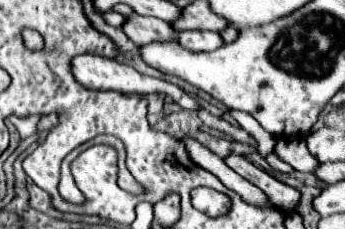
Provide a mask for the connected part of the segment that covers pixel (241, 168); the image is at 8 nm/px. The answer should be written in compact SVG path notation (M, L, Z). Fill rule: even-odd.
M229 154L227 158L223 158L225 164L235 170L239 176L243 176L245 180L249 180L251 184L259 186L267 196L269 200L277 206L277 208L283 208L285 212L287 210L293 210L297 200L299 200L299 190L275 180L273 176L269 176L267 172L259 170L257 166L253 166L251 162L247 162L243 156L239 154Z

